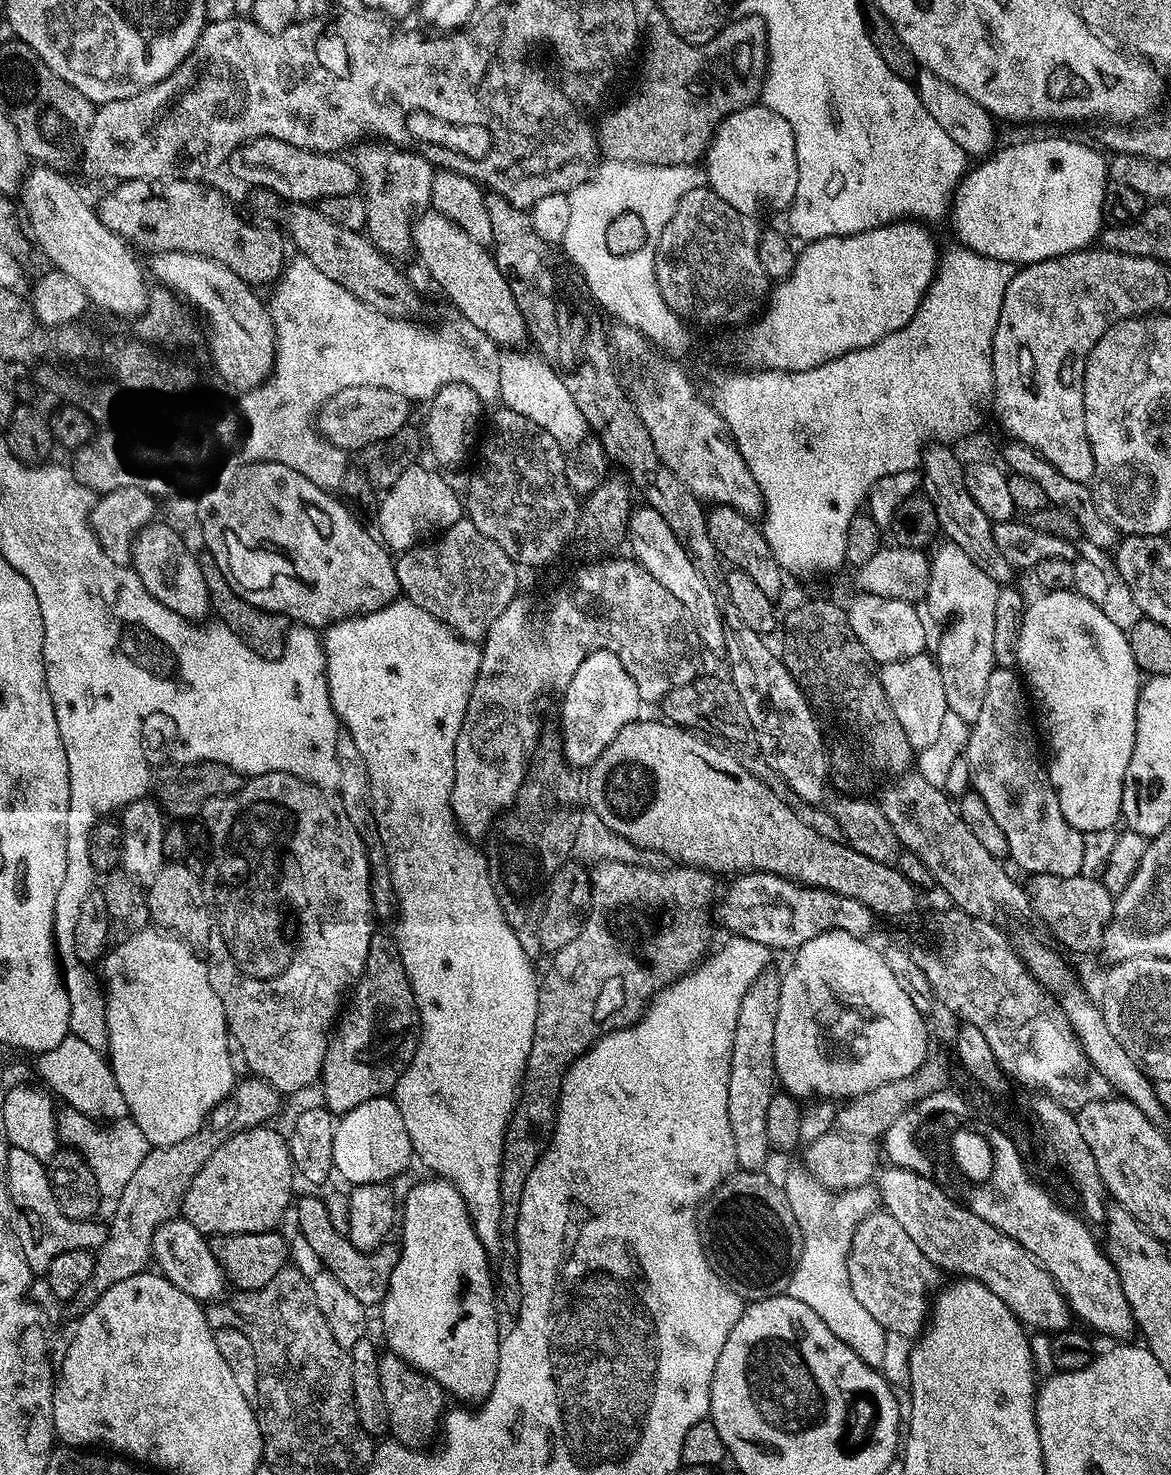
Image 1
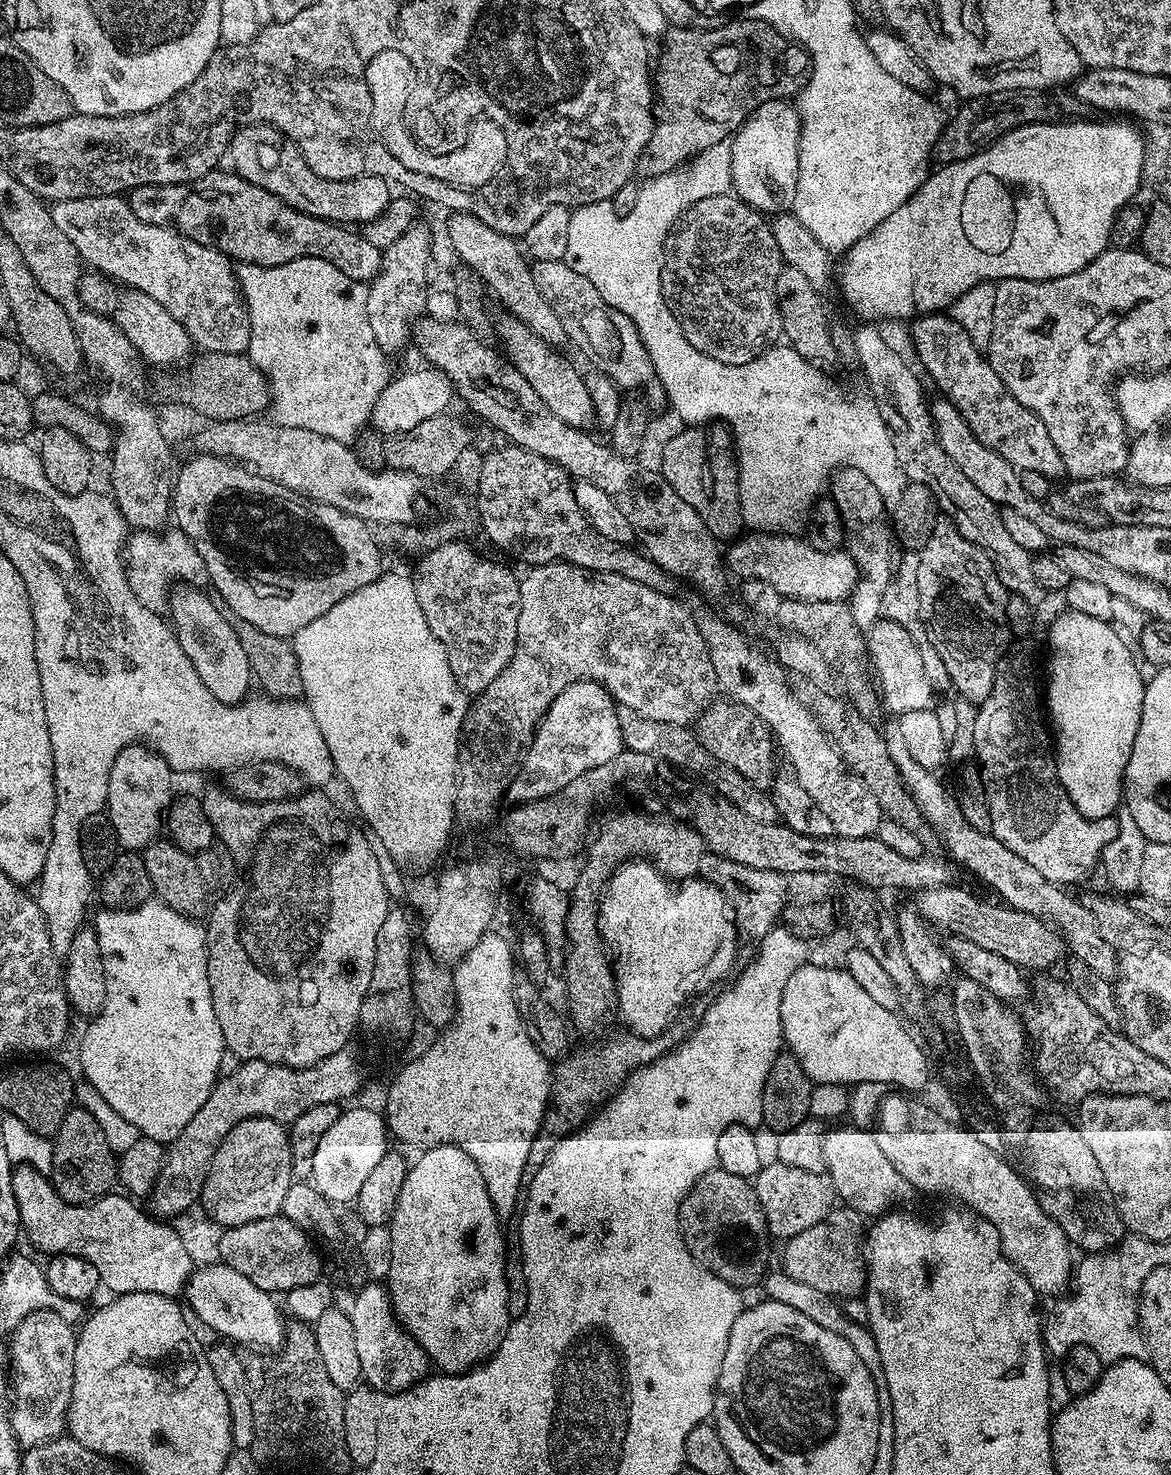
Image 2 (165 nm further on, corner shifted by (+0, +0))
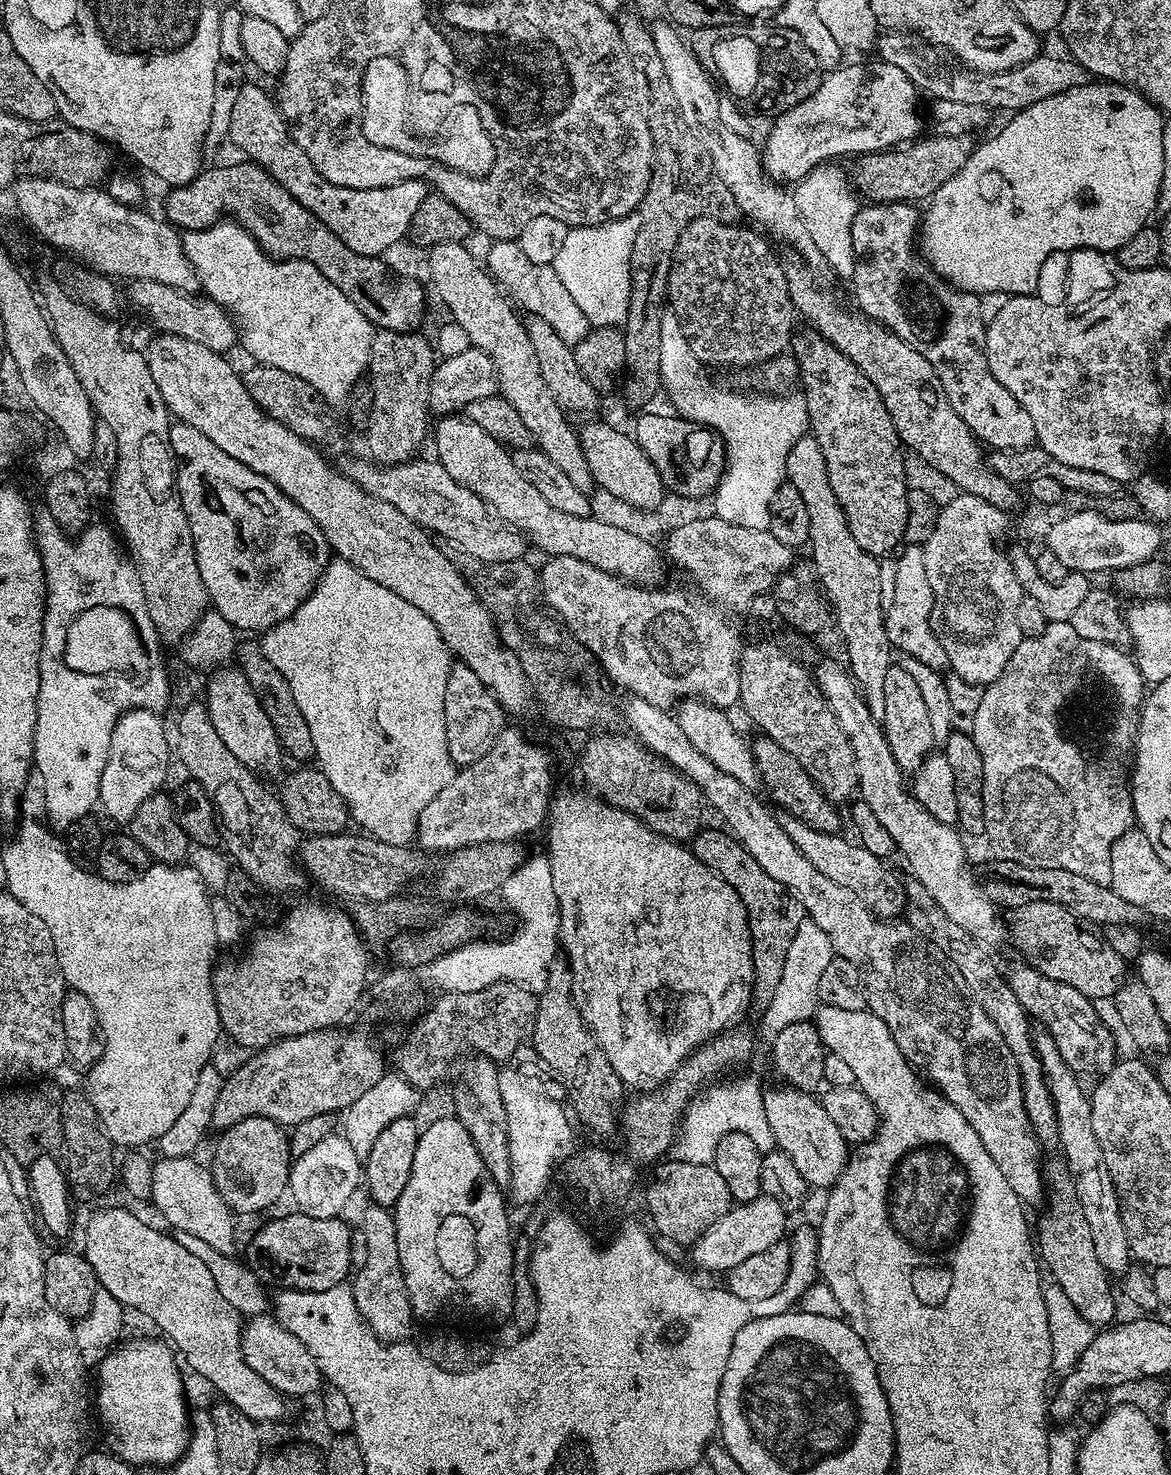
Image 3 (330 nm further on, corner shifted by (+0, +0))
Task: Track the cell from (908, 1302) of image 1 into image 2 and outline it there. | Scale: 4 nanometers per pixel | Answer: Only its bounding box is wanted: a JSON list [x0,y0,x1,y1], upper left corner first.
[782,1206,866,1298]

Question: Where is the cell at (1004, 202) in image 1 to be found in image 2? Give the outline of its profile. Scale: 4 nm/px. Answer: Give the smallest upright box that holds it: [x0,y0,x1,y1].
[838,118,1144,322]

